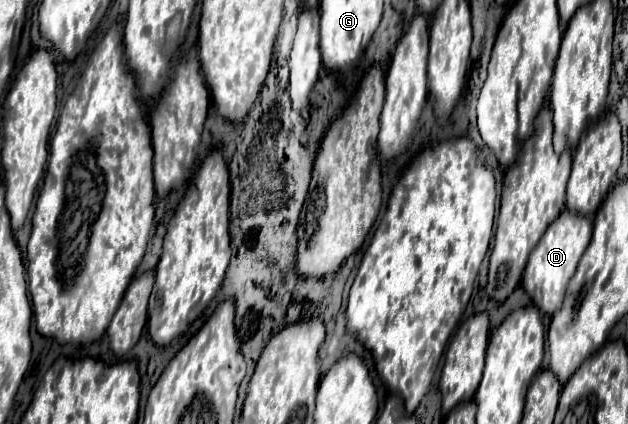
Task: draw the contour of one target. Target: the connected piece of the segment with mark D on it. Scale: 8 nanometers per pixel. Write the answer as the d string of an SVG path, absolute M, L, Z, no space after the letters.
M564 210L548 226L546 234L540 238L538 246L532 250L528 258L528 266L524 270L522 286L542 312L554 314L562 306L562 296L566 296L566 284L570 282L570 276L574 276L578 268L578 260L582 258L582 252L588 248L590 236L592 236L592 220L588 220L582 214L572 214Z

